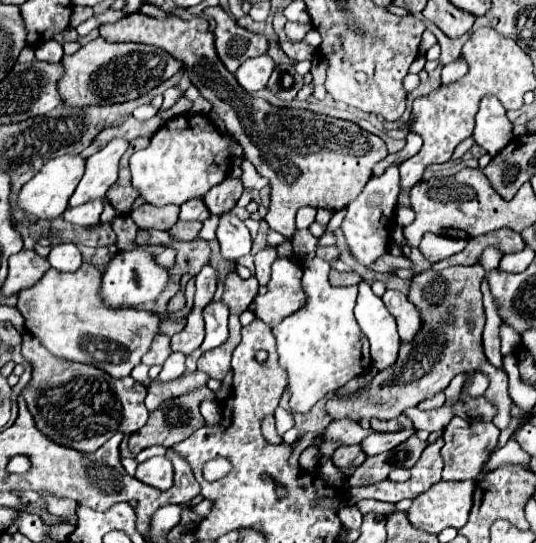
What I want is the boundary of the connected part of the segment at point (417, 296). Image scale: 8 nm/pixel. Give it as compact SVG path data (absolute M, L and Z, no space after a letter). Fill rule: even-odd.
M454 265L454 267L446 267L442 271L420 271L410 287L410 301L414 305L418 305L418 309L422 311L422 319L426 323L426 327L422 327L422 333L418 333L418 339L414 339L414 343L404 343L400 347L398 359L394 363L394 367L380 371L372 385L368 389L364 389L360 395L354 395L352 399L340 399L340 397L332 397L326 401L326 411L332 419L352 419L352 421L360 421L364 419L394 419L398 417L404 409L408 407L416 407L420 401L434 397L436 393L444 391L448 387L448 383L452 381L454 375L464 373L464 371L472 371L472 369L480 369L486 373L489 379L489 387L484 393L484 397L488 403L492 403L496 407L496 413L492 423L498 429L506 429L512 421L512 397L508 393L508 375L502 369L496 369L494 365L488 363L484 349L482 349L482 329L484 329L484 307L482 307L482 293L480 293L480 283L484 279L484 269L480 265L472 265L472 267L464 267L464 265ZM442 303L446 303L446 307L454 307L454 319L450 319L450 323L446 323L446 319L442 321L442 329L436 329L436 317L430 315L430 307L442 307Z

